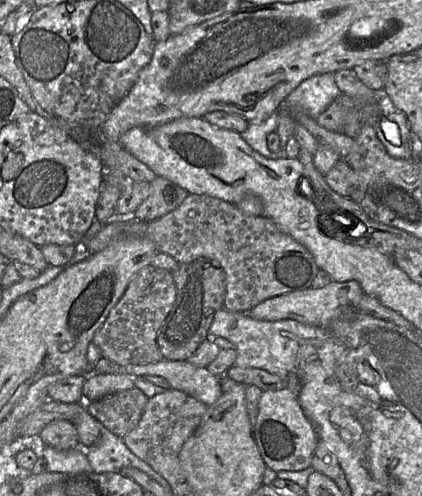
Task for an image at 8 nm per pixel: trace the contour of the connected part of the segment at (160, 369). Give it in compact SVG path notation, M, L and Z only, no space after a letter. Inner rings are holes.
M162 360L160 362L144 365L130 364L122 366L118 373L109 374L125 374L134 378L147 375L161 376L169 383L171 389L183 391L207 406L215 403L223 393L220 377L212 374L206 367L196 366L190 362L186 362L186 360Z

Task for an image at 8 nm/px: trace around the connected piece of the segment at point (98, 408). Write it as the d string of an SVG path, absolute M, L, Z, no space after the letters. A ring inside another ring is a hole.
M133 387L90 402L86 409L107 430L123 438L139 423L147 400L140 389Z

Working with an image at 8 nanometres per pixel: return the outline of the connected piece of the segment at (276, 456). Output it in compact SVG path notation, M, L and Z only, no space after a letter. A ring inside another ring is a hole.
M289 388L262 391L253 438L266 468L279 471L302 471L311 466L318 443L313 423L306 417L297 395Z

